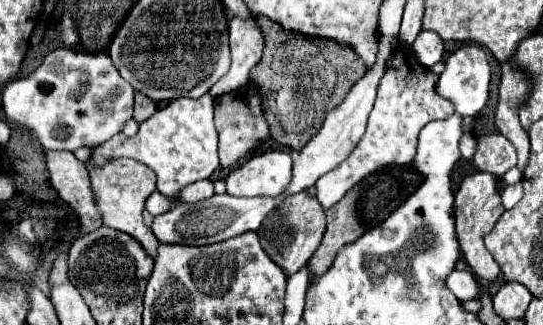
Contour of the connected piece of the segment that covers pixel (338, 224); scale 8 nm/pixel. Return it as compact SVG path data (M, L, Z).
M359 186L349 190L347 196L339 204L335 204L335 208L329 208L327 230L325 230L323 242L307 264L309 274L311 274L309 280L323 276L331 268L337 252L345 244L351 244L359 236L363 236L365 228L361 226L357 218L357 198L359 198Z

